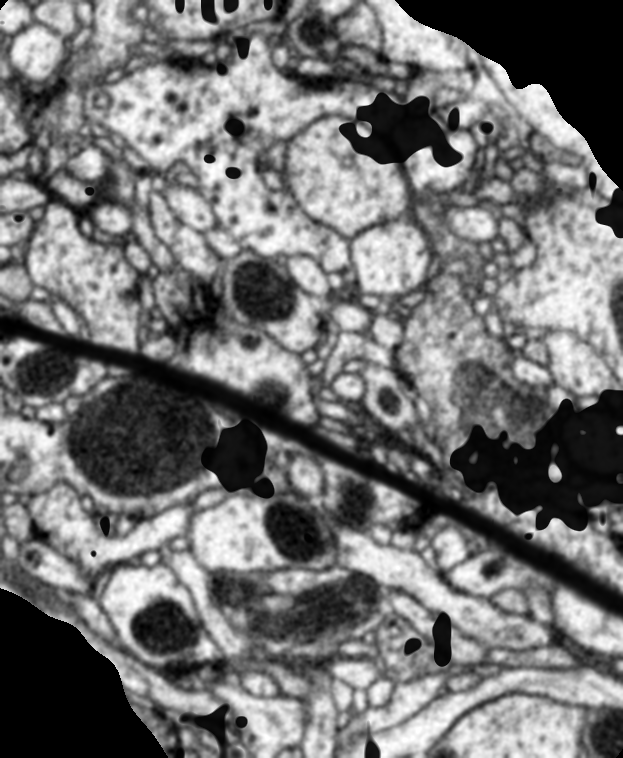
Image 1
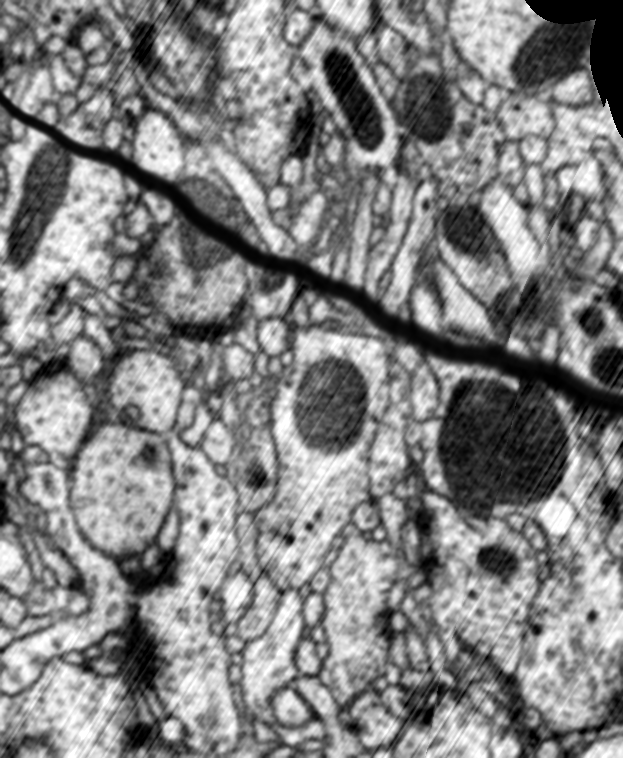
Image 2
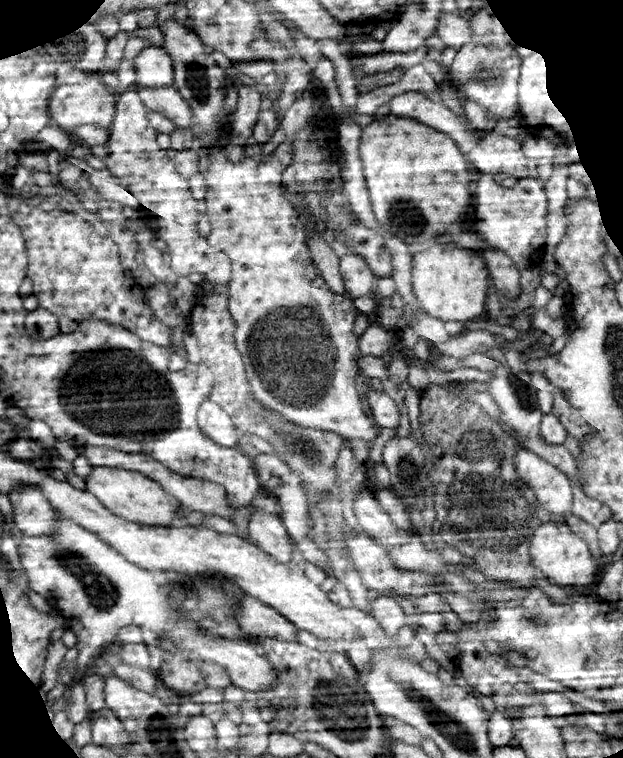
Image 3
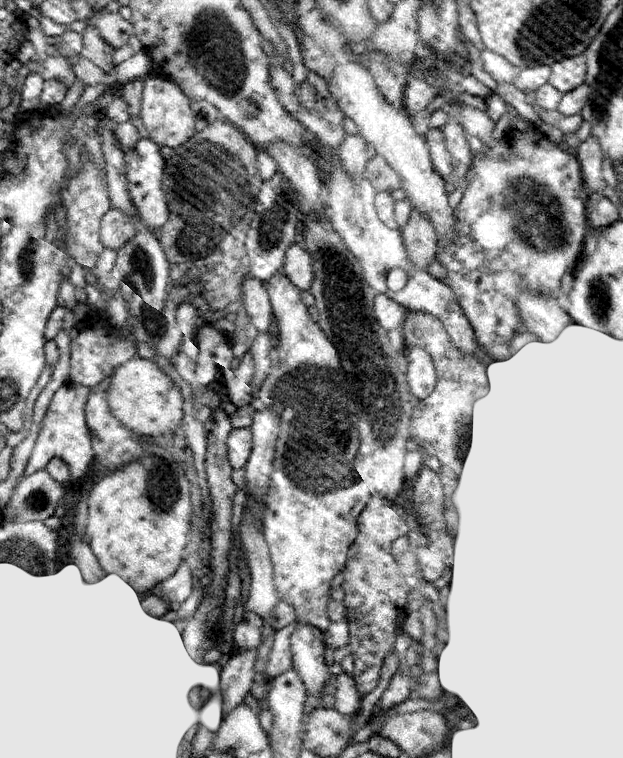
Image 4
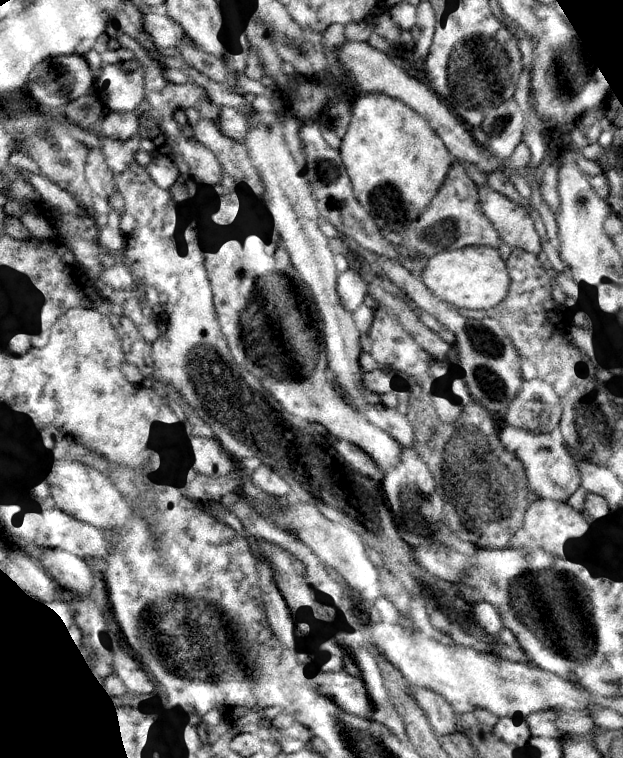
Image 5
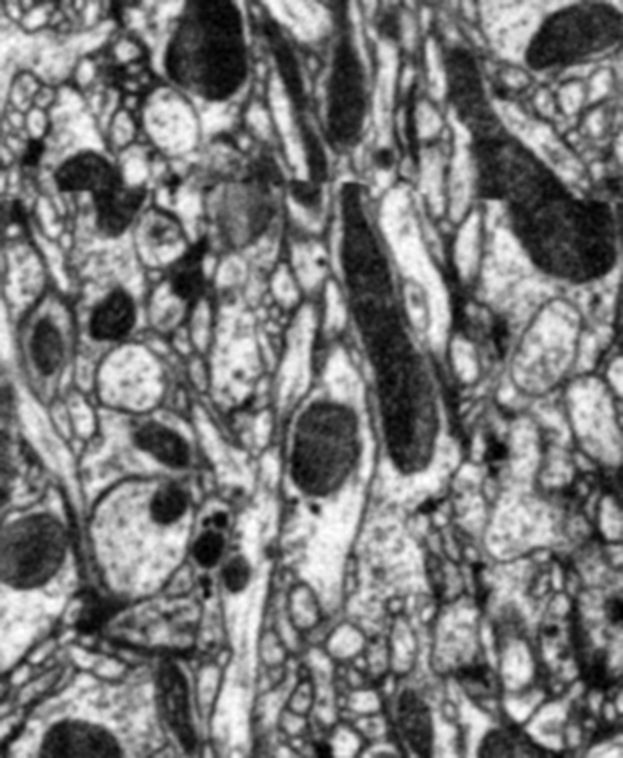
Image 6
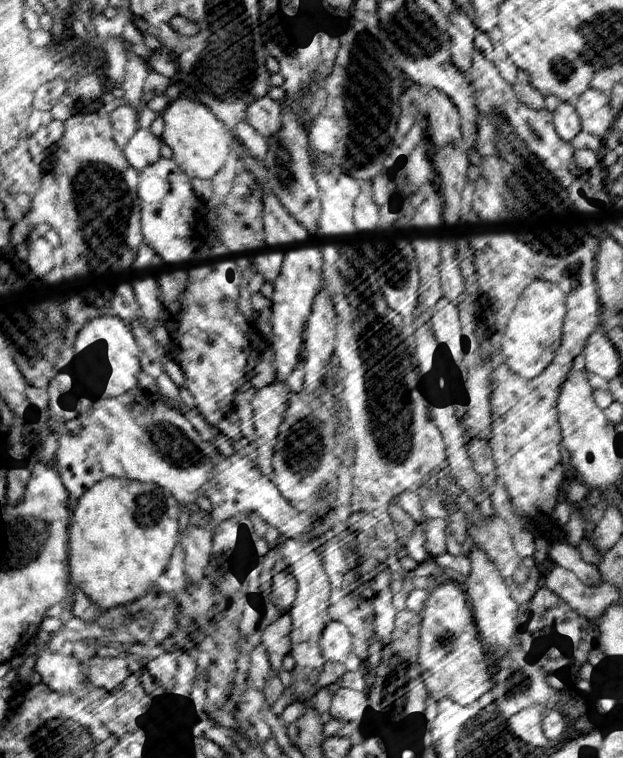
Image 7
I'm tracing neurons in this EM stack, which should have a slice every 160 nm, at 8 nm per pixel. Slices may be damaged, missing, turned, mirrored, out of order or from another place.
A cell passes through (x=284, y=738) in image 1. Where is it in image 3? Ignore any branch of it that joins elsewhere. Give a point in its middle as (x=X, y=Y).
(x=199, y=733)

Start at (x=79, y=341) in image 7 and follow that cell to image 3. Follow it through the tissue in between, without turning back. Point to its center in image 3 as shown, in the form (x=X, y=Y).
(x=450, y=282)

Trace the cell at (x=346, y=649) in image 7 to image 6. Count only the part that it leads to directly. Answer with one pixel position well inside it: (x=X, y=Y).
(x=346, y=641)

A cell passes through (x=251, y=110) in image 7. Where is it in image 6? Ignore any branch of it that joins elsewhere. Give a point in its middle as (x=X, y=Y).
(x=257, y=118)

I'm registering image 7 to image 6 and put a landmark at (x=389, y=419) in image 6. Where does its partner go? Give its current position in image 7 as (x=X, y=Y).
(x=372, y=413)

